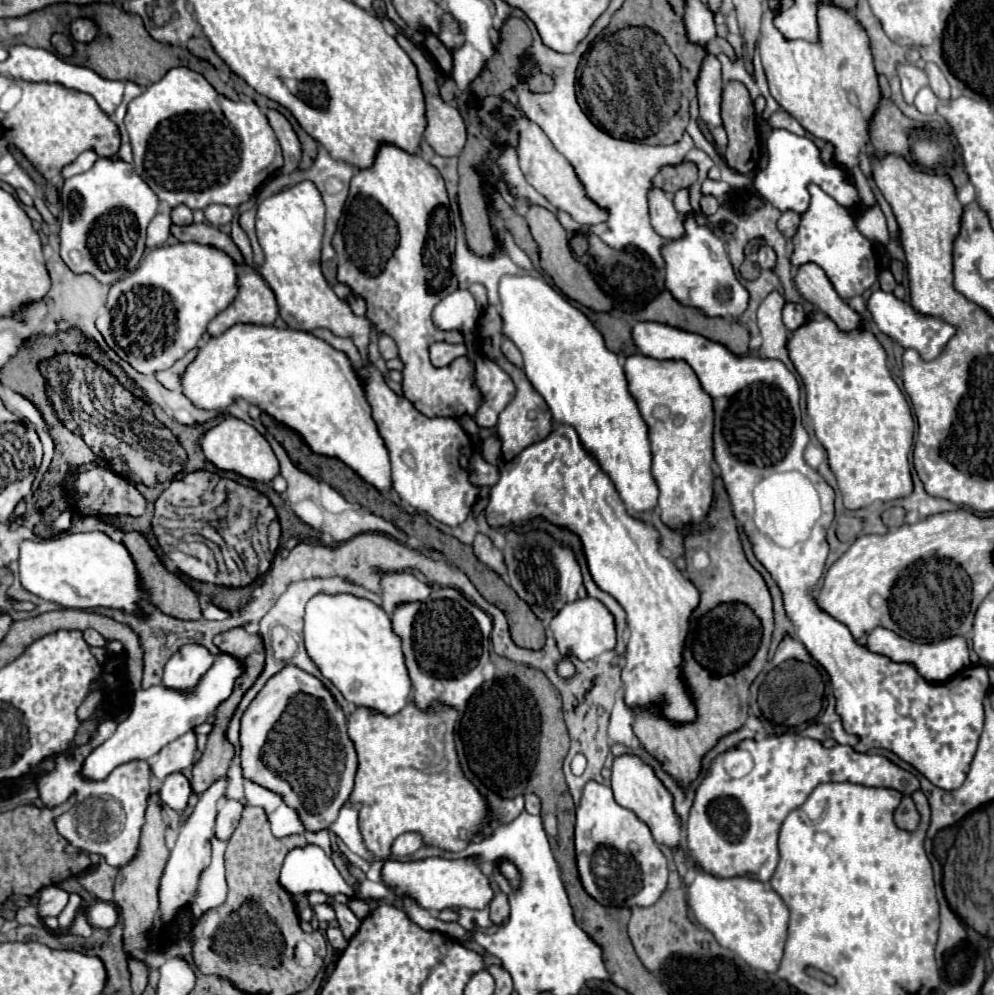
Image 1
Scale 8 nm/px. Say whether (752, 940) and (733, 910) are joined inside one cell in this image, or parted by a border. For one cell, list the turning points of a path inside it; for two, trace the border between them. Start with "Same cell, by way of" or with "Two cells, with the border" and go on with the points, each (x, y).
Same cell, by way of (743, 930)

